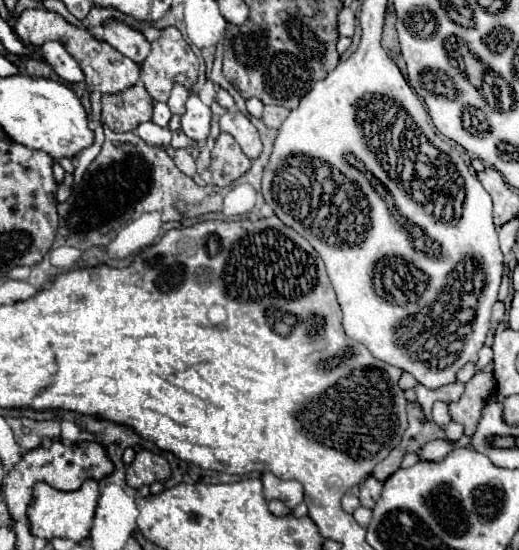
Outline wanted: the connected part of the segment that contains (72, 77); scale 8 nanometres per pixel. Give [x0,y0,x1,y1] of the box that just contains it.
[41,42,85,84]

